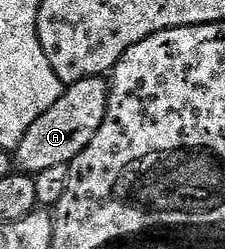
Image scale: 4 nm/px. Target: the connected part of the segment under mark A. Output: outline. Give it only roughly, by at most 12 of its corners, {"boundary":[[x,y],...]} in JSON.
{"boundary":[[101,80],[71,85],[18,143],[27,175],[69,166],[106,118]]}

